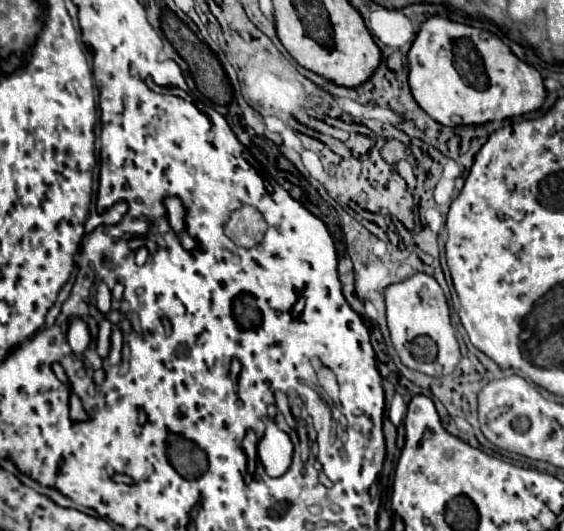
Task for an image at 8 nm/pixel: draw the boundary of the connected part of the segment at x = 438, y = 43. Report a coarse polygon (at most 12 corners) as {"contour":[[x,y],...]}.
{"contour":[[433,16],[409,58],[413,98],[453,126],[523,116],[541,74],[497,36]]}

